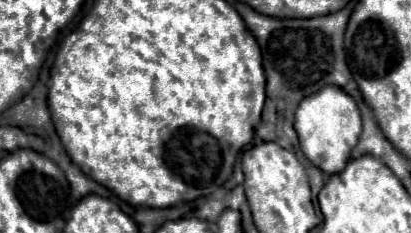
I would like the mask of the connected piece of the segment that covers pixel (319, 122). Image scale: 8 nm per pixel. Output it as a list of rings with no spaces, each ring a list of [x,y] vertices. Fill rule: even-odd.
[[[327,85],[299,103],[293,127],[299,135],[301,151],[305,153],[305,157],[323,173],[333,175],[343,171],[345,163],[349,161],[351,149],[357,145],[361,133],[361,115],[355,99],[349,93],[345,93],[341,87]]]

